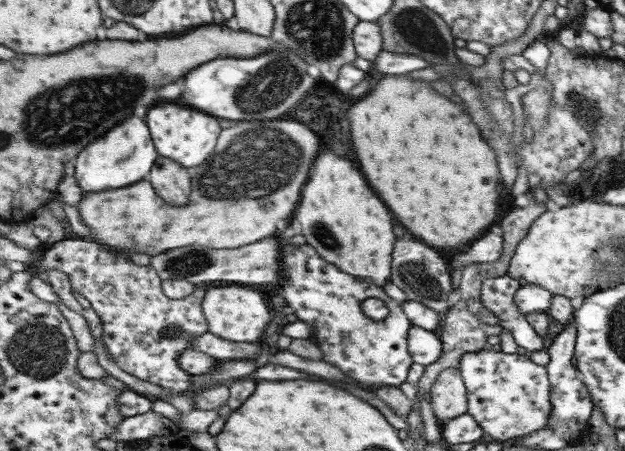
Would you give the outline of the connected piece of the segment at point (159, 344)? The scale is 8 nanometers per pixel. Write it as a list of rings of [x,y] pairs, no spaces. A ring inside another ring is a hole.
[[[67,236],[49,247],[29,268],[34,272],[61,270],[68,274],[73,291],[84,296],[99,315],[103,326],[102,338],[109,354],[127,374],[163,386],[172,394],[191,391],[194,376],[181,367],[179,358],[182,351],[193,348],[196,337],[210,330],[203,308],[207,290],[198,288],[190,296],[178,300],[168,298],[157,270],[151,264],[134,264],[129,258],[128,253],[111,250],[110,247],[90,239]]]

